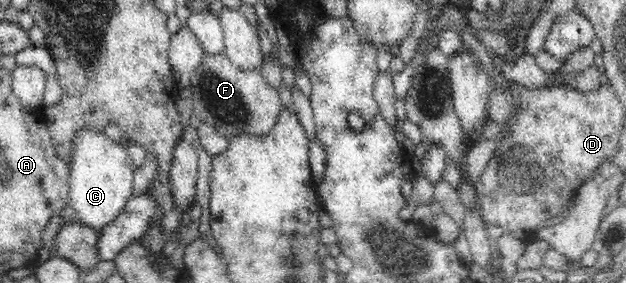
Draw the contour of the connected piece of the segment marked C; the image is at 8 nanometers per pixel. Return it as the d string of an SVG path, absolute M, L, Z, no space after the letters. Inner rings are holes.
M96 126L80 128L73 137L69 157L69 204L75 211L76 221L100 231L124 209L132 196L133 176L126 147L110 140Z

